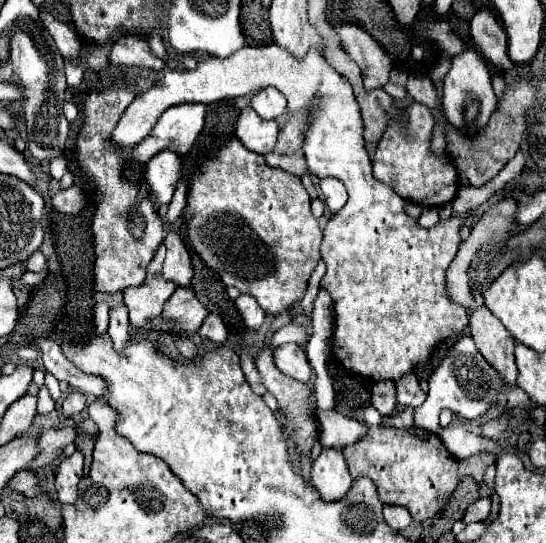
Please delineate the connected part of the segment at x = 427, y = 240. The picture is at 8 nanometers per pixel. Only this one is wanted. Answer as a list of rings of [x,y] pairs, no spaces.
[[[277,45],[243,47],[225,59],[205,59],[195,71],[167,71],[125,109],[113,131],[113,141],[121,147],[135,147],[171,105],[211,105],[271,85],[287,97],[291,113],[303,107],[313,109],[303,143],[311,175],[335,177],[345,183],[349,193],[349,203],[325,225],[321,243],[321,259],[327,265],[321,287],[331,295],[335,311],[333,357],[343,369],[373,383],[399,381],[429,363],[437,345],[455,341],[469,325],[465,309],[447,297],[445,277],[459,251],[459,229],[465,225],[465,217],[453,215],[431,229],[423,229],[417,219],[407,215],[405,201],[373,177],[351,85],[315,49],[297,61]]]

